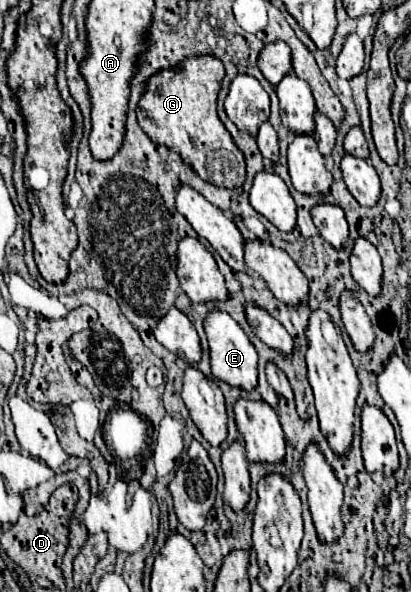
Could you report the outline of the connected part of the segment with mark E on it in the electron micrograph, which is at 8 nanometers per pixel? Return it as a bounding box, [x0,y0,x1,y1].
[204,310,258,390]

